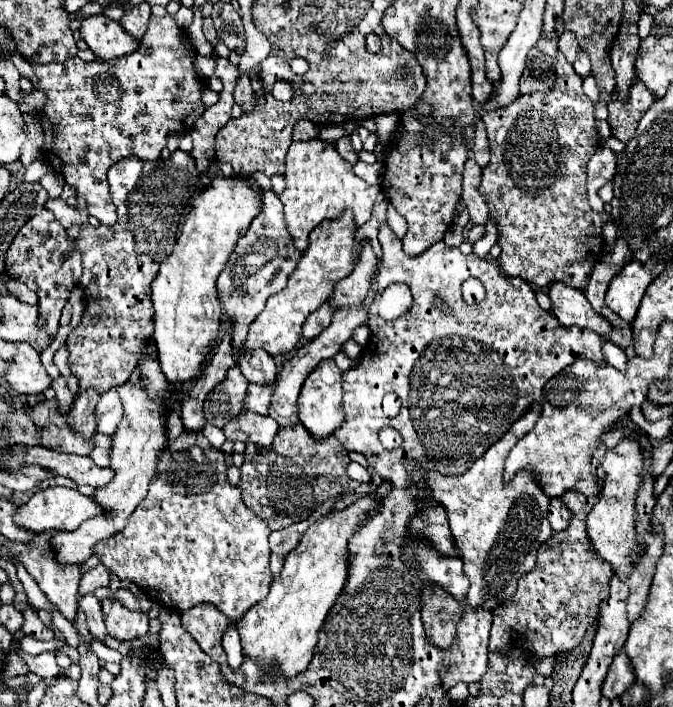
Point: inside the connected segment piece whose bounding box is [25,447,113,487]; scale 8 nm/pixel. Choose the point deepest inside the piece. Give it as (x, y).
(81, 469)

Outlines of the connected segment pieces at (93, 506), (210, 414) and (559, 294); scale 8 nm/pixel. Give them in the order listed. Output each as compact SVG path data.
M49 487L43 491L37 491L29 503L21 505L17 511L17 523L23 529L31 529L35 533L47 531L47 529L57 529L57 531L75 531L85 519L93 519L97 515L103 515L103 507L97 505L91 497L81 495L77 489L67 489L67 487Z
M231 367L227 373L227 379L223 383L219 383L207 395L205 405L203 405L205 419L215 427L225 427L225 423L229 423L229 419L233 419L241 413L247 385L249 385L249 381L245 381L239 367Z
M553 283L549 287L549 299L553 303L553 315L559 319L563 327L573 327L573 325L585 327L601 337L613 331L611 323L593 311L593 307L589 305L589 301L581 291L567 287L563 283Z

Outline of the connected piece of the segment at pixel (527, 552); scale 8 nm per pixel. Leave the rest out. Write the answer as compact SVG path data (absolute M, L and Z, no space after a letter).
M535 403L509 431L489 447L481 459L473 463L473 467L459 477L437 475L437 471L421 469L419 475L429 489L429 493L447 509L451 533L455 545L461 549L465 575L471 579L471 587L467 591L467 603L471 607L487 607L495 609L505 605L509 597L517 589L517 581L535 567L539 545L549 539L553 533L547 521L549 495L533 483L533 475L525 475L519 471L509 483L503 481L503 467L511 447L533 429L541 413L541 405Z

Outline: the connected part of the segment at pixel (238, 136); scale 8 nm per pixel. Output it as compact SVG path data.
M267 93L267 105L257 105L251 113L241 115L239 119L229 119L225 127L219 129L215 149L217 159L221 163L229 163L237 175L263 171L265 175L283 173L283 159L291 145L291 129L297 119L289 119L289 115L301 115L301 99L305 95L295 95L291 101L277 101Z

